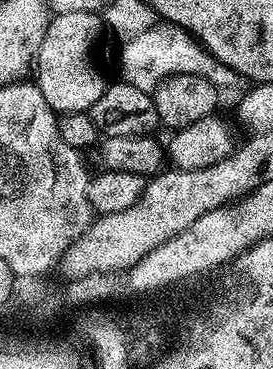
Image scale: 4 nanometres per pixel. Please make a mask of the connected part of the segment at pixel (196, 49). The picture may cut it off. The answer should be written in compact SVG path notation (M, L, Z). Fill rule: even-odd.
M157 22L143 34L124 41L121 48L121 76L124 83L135 86L139 90L152 93L157 83L175 74L195 74L207 78L219 90L237 88L243 84L243 78L235 70L223 66L203 47L196 36L192 36L185 28L168 22Z

